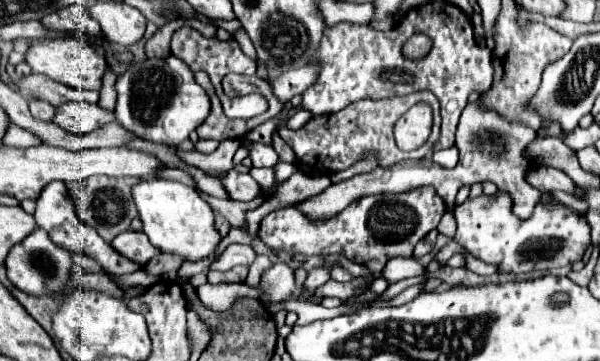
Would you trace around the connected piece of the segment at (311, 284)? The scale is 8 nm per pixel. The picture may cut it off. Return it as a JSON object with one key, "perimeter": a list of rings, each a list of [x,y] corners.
{"perimeter":[[[313,268],[311,272],[309,272],[309,276],[307,276],[307,280],[305,280],[305,290],[303,290],[303,294],[301,294],[301,298],[311,298],[313,296],[313,292],[321,286],[321,284],[325,284],[329,280],[329,270],[327,268]]]}

